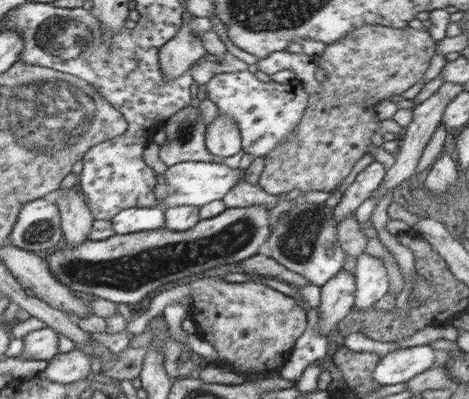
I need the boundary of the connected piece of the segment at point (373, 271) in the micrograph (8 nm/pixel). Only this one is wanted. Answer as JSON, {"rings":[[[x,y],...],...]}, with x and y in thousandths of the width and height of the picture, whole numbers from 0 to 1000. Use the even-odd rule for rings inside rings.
{"rings":[[[770,634],[757,664],[757,764],[765,779],[793,777],[793,767],[827,732],[829,694],[812,649]]]}

